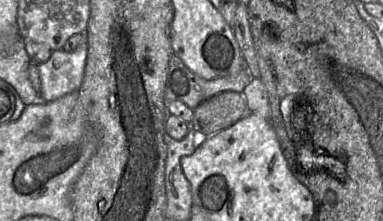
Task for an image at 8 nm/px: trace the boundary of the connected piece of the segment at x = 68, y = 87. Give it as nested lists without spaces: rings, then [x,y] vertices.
[[[88,42],[80,44],[74,51],[53,51],[48,61],[39,64],[41,80],[40,95],[45,102],[79,90],[83,82]]]

